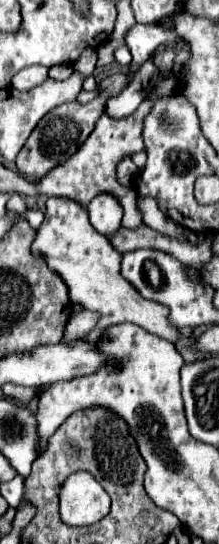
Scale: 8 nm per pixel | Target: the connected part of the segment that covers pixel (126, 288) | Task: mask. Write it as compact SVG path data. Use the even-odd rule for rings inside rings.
M49 197L45 223L37 229L37 237L31 245L33 253L43 257L55 273L69 285L69 297L73 303L83 305L83 309L99 313L99 323L86 335L87 341L97 341L105 335L111 325L133 323L141 329L163 337L171 343L181 339L177 327L169 321L169 309L157 301L141 297L141 293L121 275L121 255L109 245L105 235L97 233L89 223L87 207L69 197Z

